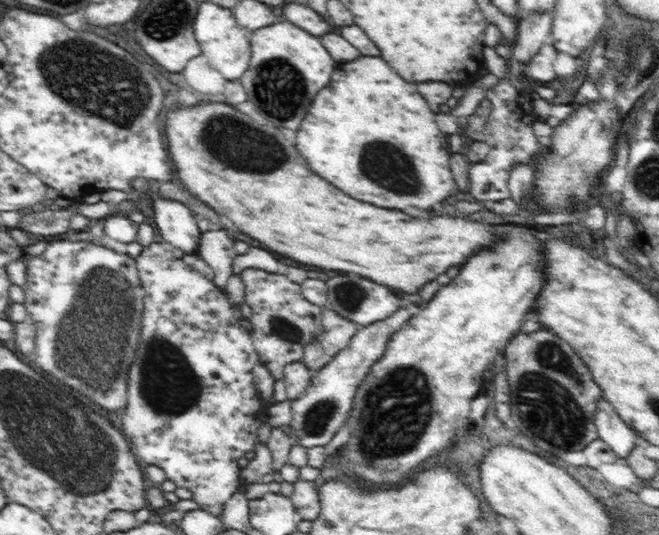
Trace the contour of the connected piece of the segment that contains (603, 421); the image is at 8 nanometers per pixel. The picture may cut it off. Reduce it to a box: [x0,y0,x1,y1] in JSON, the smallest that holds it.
[594,397,637,458]

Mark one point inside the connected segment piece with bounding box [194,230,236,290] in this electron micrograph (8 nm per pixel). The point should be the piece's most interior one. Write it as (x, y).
(216, 248)

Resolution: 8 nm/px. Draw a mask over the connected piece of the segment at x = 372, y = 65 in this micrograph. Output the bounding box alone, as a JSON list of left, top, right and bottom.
[296,56,456,210]

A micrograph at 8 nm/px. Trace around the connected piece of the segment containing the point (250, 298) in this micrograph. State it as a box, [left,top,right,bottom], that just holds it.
[241,268,323,380]

